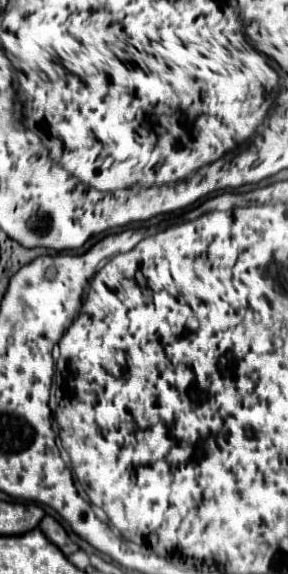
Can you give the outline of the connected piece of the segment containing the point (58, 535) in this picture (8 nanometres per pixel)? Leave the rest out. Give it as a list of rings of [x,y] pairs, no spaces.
[[[46,516],[38,528],[44,532],[44,536],[46,536],[52,544],[56,544],[56,546],[62,550],[64,556],[70,556],[72,552],[78,550],[78,546],[70,540],[68,532],[64,532],[62,524],[60,524],[58,520],[54,520],[52,516]]]

